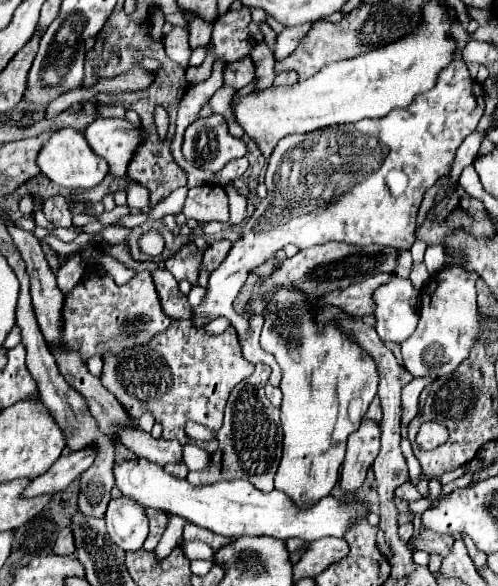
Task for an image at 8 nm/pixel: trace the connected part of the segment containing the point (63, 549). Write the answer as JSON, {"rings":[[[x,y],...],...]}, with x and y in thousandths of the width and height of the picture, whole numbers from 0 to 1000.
{"rings":[[[141,901],[133,904],[120,904],[116,908],[116,918],[112,918],[112,928],[104,935],[104,945],[116,945],[116,949],[145,949],[149,945],[149,925],[145,925],[145,911],[141,911]]]}

